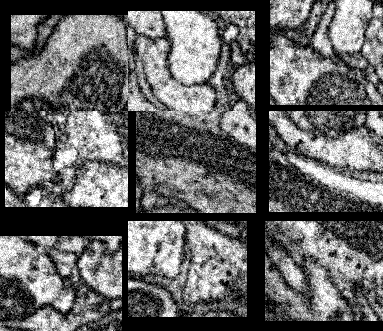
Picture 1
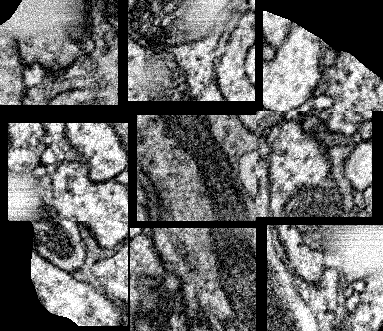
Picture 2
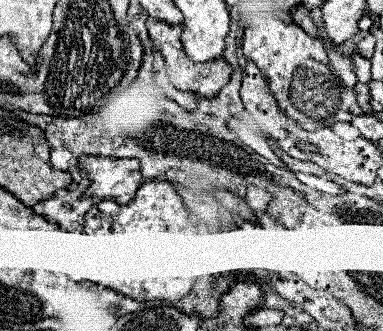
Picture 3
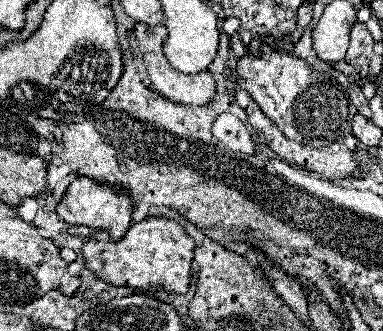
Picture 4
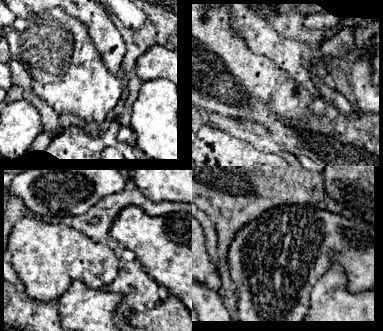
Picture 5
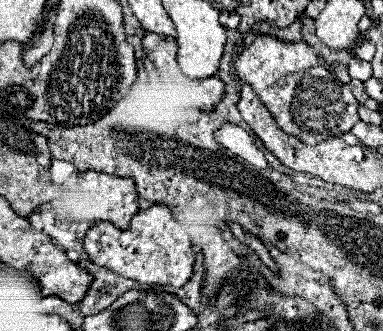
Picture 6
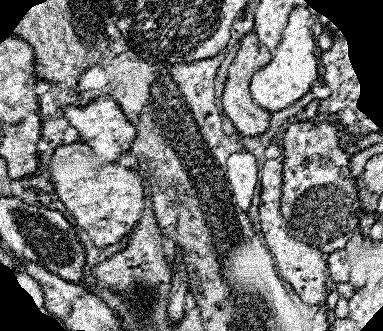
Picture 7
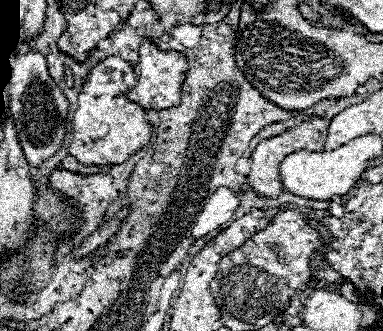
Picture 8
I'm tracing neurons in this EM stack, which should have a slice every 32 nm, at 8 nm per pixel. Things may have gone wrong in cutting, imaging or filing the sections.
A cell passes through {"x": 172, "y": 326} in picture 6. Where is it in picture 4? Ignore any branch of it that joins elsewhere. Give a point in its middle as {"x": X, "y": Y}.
{"x": 136, "y": 321}

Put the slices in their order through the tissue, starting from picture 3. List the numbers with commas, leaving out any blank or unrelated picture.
3, 5, 6, 8, 7, 1, 4, 2

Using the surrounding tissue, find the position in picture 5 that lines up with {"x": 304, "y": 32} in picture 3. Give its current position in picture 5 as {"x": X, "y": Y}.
{"x": 54, "y": 110}

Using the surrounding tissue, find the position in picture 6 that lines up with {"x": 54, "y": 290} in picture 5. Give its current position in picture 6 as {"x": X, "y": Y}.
{"x": 145, "y": 215}

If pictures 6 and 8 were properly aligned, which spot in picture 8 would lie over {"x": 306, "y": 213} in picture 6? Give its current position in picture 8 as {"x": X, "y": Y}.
{"x": 142, "y": 279}

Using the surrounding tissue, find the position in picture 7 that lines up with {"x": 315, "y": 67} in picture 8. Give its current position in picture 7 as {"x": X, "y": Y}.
{"x": 205, "y": 8}

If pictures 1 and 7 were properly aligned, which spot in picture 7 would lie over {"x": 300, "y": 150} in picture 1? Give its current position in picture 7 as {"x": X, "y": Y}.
{"x": 264, "y": 228}

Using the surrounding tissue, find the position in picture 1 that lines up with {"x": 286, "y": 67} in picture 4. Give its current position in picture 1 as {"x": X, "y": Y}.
{"x": 300, "y": 61}

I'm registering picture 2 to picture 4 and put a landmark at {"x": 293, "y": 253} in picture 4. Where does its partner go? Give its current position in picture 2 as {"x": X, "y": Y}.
{"x": 206, "y": 306}

